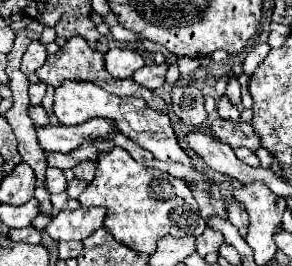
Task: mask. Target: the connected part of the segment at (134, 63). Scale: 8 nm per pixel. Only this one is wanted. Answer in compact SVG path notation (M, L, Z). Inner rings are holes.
M110 49L104 55L104 61L106 61L108 73L116 79L132 77L132 73L144 65L142 55L136 51L130 51L130 49Z

